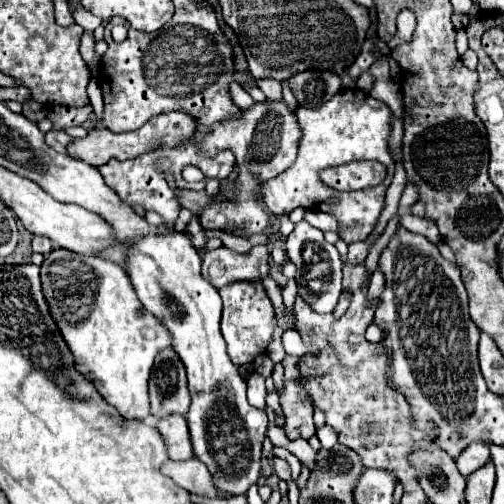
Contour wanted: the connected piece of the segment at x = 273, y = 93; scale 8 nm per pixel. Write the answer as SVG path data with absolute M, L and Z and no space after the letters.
M260 78L256 80L256 86L266 94L266 98L270 100L280 100L282 98L282 86L280 82L272 80L272 78Z

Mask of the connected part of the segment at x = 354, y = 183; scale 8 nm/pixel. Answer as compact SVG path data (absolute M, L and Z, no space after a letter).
M350 162L346 166L322 170L322 182L336 190L360 190L380 184L386 178L386 168L378 162Z

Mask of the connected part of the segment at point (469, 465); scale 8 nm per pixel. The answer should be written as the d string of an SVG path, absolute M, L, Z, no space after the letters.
M476 442L476 444L470 444L460 454L460 458L456 460L456 466L462 476L470 476L476 468L482 468L482 464L486 464L486 460L490 460L490 446L484 442Z

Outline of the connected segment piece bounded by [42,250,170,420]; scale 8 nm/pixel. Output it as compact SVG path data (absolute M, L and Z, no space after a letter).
M54 250L46 256L42 264L42 292L48 302L50 314L62 334L70 352L74 352L74 364L78 372L82 372L100 396L112 404L122 418L126 420L146 420L150 416L150 400L148 400L148 378L154 356L164 348L170 346L170 332L166 326L142 308L140 300L134 294L130 278L120 264L82 256L70 250Z

